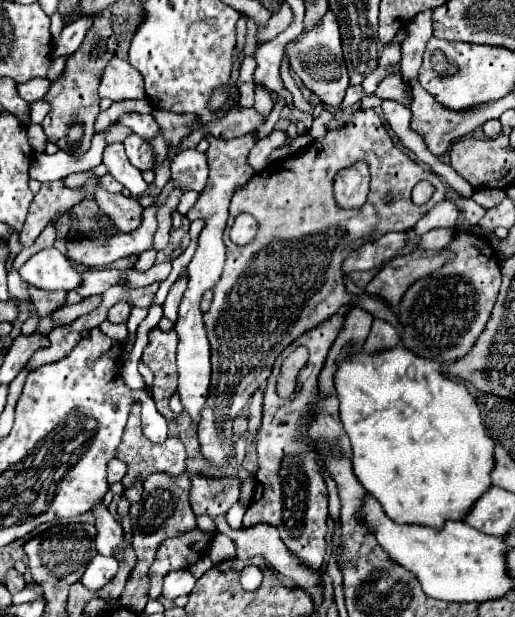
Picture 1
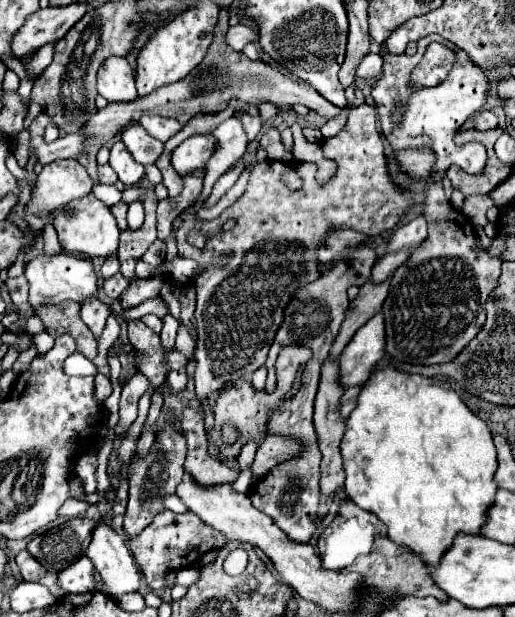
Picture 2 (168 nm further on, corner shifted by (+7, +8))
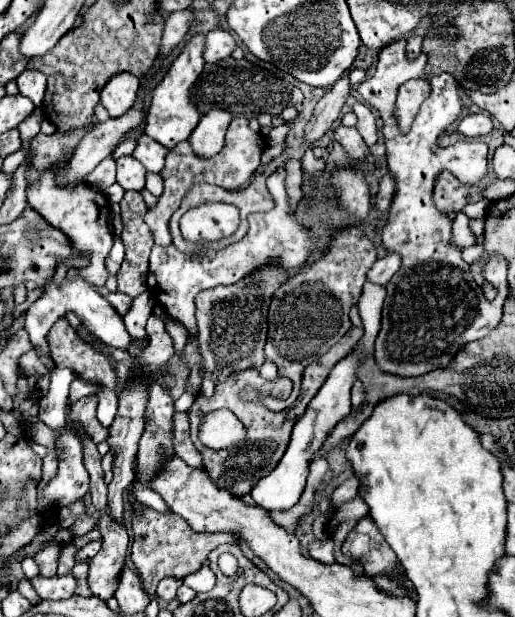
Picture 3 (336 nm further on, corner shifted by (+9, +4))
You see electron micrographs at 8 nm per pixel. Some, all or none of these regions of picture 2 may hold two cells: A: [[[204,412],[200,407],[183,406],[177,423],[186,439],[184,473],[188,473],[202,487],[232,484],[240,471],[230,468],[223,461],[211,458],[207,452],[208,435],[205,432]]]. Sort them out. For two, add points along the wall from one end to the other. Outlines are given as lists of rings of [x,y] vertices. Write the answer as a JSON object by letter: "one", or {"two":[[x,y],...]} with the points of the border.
{"A":"one"}

